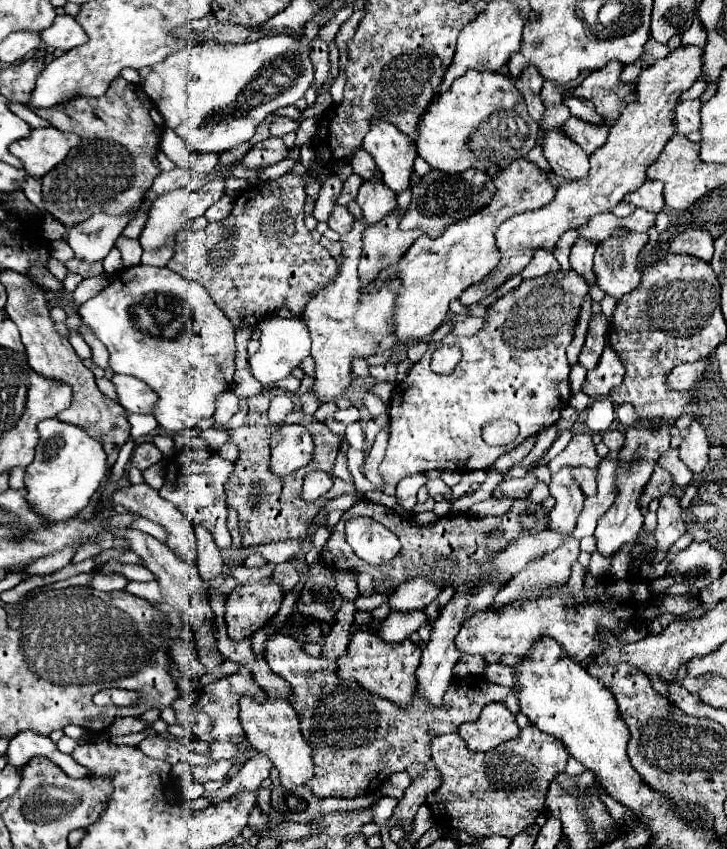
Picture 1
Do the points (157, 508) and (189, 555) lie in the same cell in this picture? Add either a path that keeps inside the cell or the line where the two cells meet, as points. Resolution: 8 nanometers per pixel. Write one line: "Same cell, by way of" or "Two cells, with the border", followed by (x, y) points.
Same cell, by way of (184, 545)

